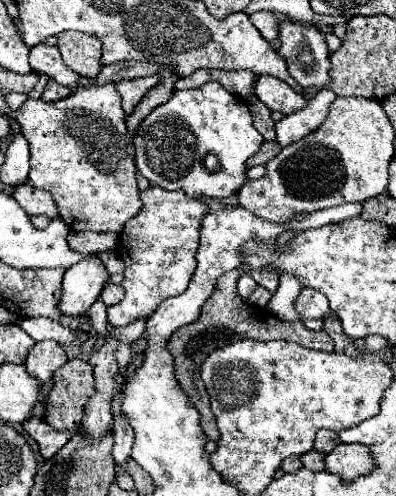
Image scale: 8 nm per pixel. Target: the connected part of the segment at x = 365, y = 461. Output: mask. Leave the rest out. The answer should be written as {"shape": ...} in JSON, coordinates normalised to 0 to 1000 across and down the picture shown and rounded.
{"shape":[[[856,895],[821,923],[821,948],[856,956],[866,968],[917,960],[932,944],[942,944],[942,927],[932,927],[932,907],[917,895]]]}

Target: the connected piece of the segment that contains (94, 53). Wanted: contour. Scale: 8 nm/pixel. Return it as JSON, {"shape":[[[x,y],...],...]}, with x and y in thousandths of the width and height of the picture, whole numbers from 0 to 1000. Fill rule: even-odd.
{"shape":[[[159,65],[144,73],[159,125],[199,153],[240,157],[255,141],[255,85],[205,65]]]}

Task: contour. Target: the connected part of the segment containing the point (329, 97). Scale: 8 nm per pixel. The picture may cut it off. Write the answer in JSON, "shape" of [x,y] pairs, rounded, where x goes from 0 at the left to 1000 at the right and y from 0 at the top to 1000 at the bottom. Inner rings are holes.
{"shape":[[[821,177],[790,202],[780,202],[780,210],[765,222],[720,234],[710,246],[699,246],[694,286],[705,286],[710,294],[730,294],[770,278],[775,270],[795,266],[826,238],[831,214],[841,202],[846,202],[846,190]]]}

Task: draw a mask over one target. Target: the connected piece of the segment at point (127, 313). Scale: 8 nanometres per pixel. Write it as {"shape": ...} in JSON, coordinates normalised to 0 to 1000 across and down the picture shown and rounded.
{"shape":[[[381,375],[356,387],[356,403],[361,419],[326,444],[326,452],[316,452],[301,476],[295,512],[316,528],[306,569],[316,601],[270,621],[270,653],[285,661],[326,657],[351,641],[376,641],[417,601],[447,597],[472,581],[492,544],[508,435],[528,427],[513,407],[467,395],[457,383],[427,387]]]}

